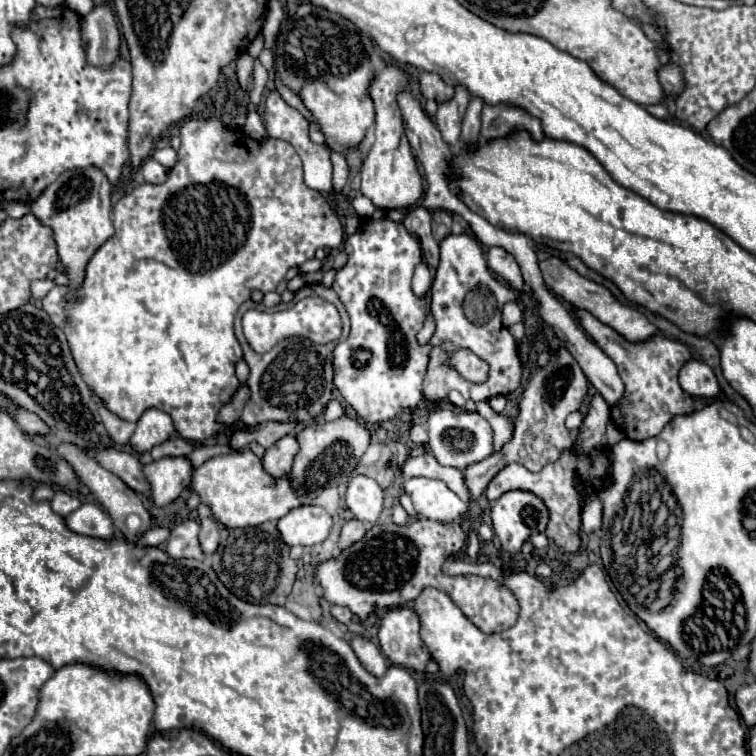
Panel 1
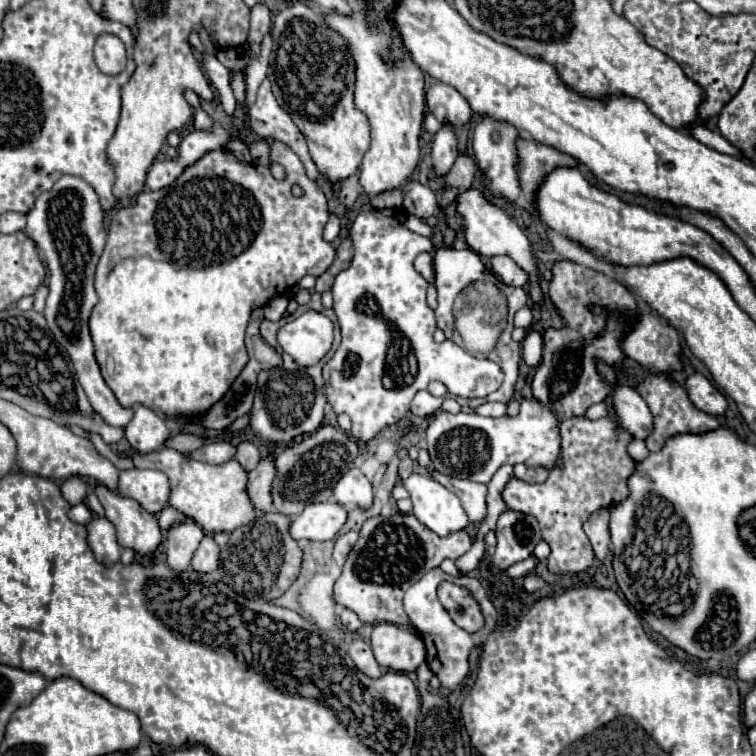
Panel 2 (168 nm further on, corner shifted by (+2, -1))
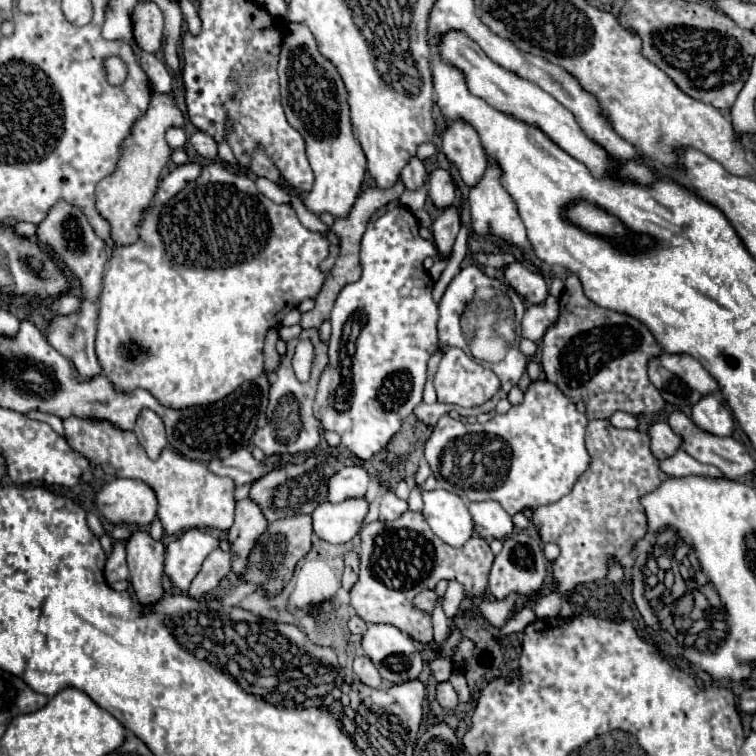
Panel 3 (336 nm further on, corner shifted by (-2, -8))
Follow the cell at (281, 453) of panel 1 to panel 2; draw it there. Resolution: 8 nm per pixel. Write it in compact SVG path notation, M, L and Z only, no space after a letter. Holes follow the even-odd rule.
M266 455L260 459L258 467L248 473L248 495L256 509L268 513L272 511L272 481L276 477L276 465L274 465L274 455Z

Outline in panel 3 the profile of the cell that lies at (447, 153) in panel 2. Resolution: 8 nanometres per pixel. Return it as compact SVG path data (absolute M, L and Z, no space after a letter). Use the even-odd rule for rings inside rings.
M438 168L430 174L430 182L428 182L428 190L430 190L430 200L434 202L436 208L444 210L446 206L452 206L456 202L456 190L452 184L452 178L446 170Z

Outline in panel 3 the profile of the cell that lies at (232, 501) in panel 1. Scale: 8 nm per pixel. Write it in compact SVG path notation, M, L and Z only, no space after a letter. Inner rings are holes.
M64 418L64 438L72 450L82 454L90 464L100 466L104 474L146 482L158 498L158 520L166 534L180 534L190 528L226 532L234 524L234 482L212 474L206 464L188 460L174 448L164 448L156 460L150 460L142 450L132 430L120 430L108 420L94 418Z

